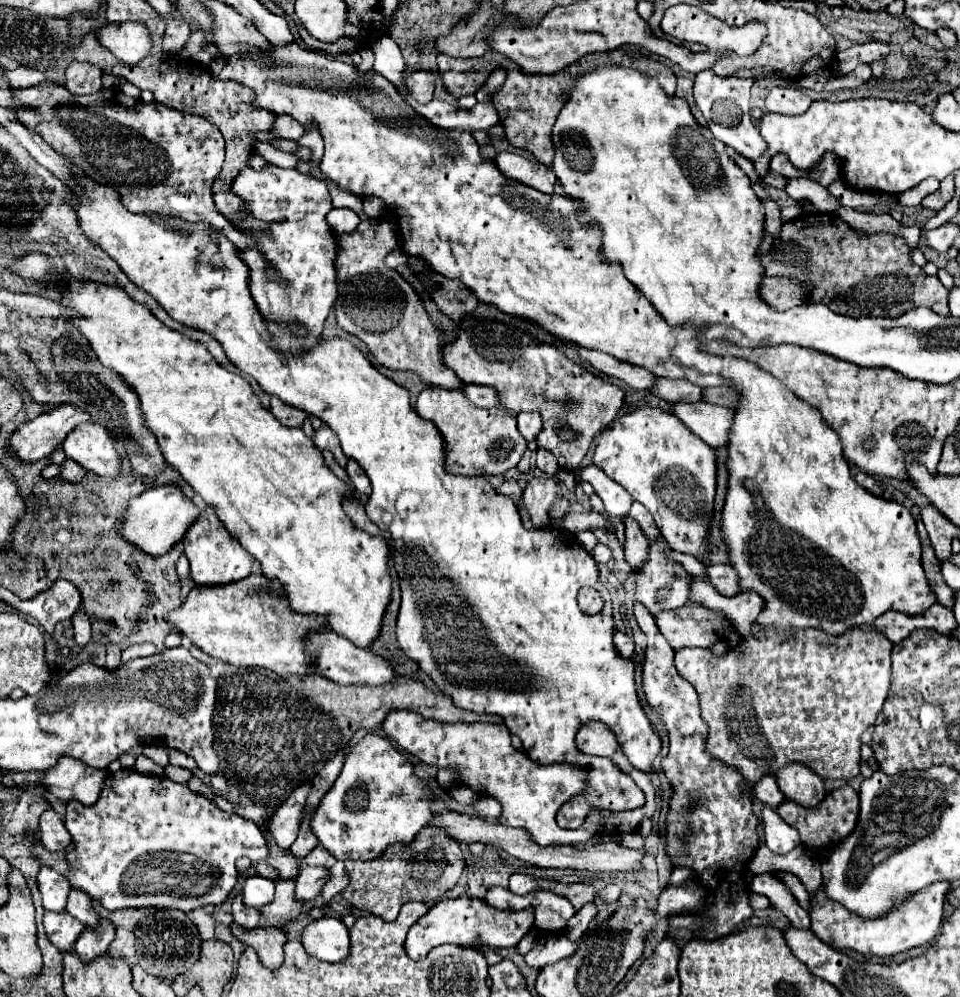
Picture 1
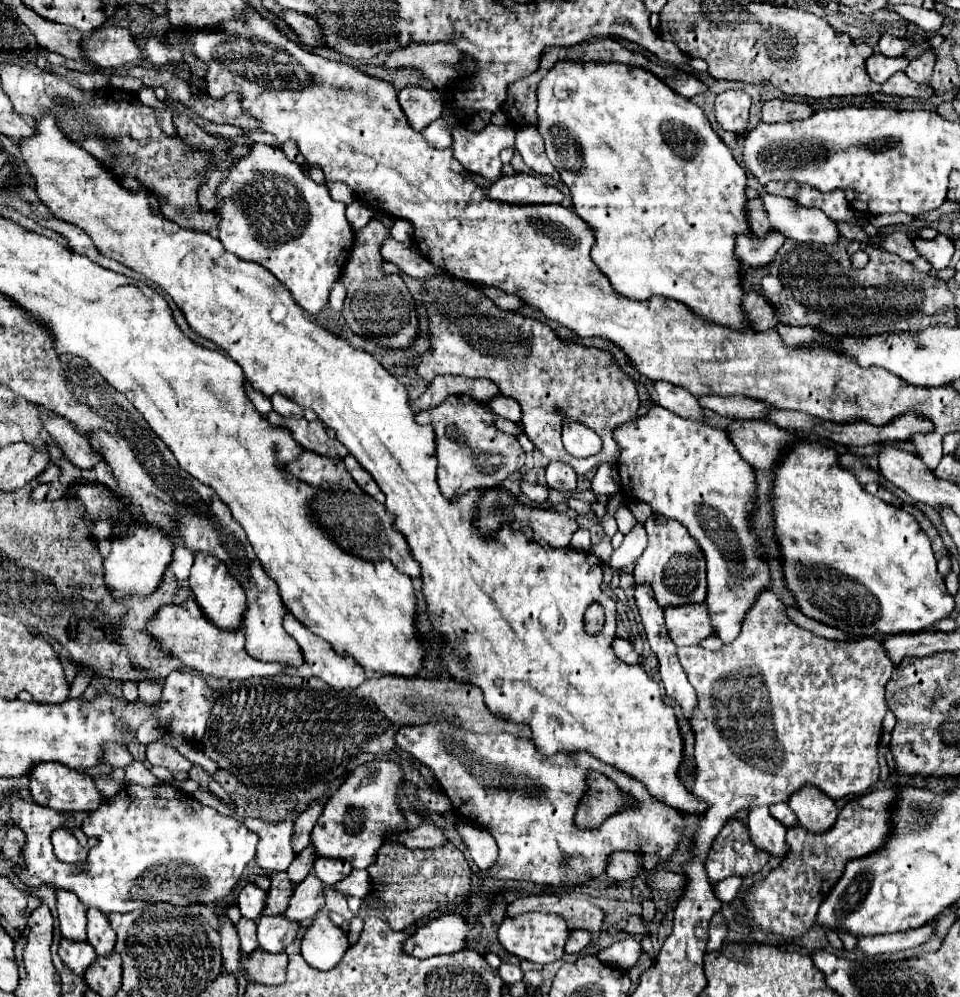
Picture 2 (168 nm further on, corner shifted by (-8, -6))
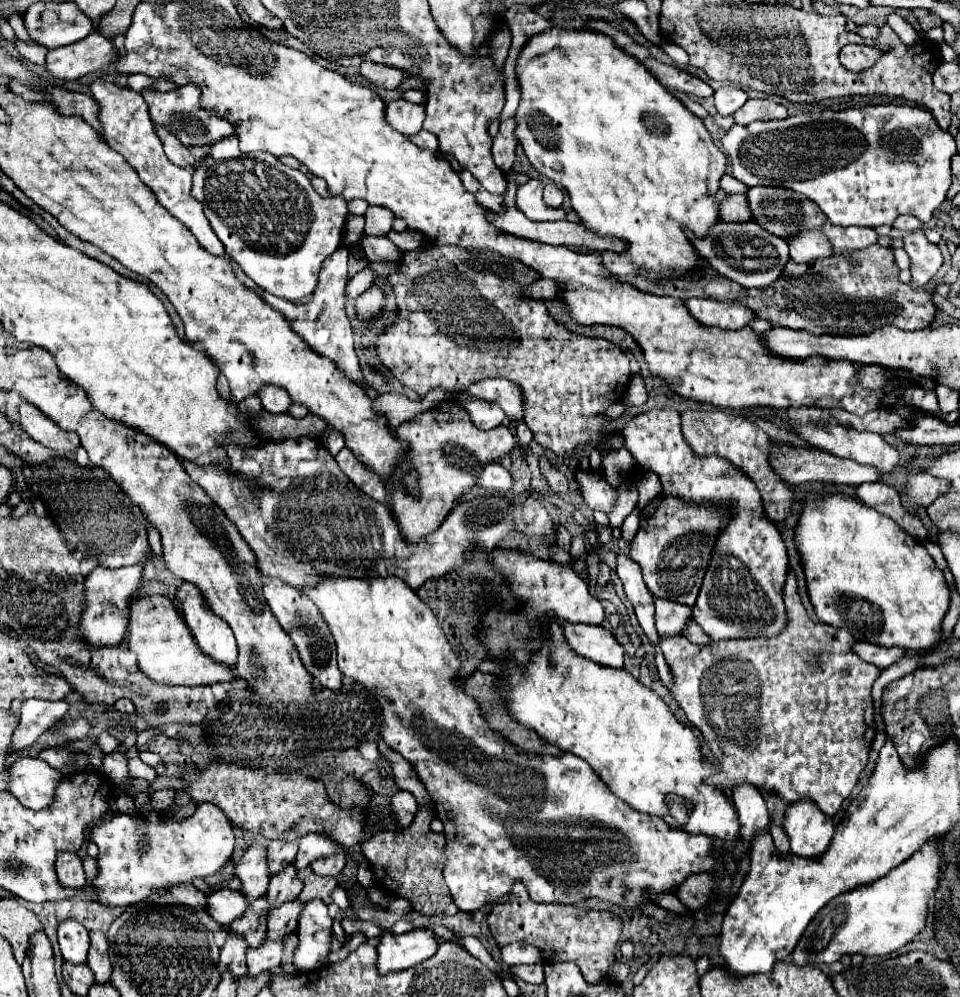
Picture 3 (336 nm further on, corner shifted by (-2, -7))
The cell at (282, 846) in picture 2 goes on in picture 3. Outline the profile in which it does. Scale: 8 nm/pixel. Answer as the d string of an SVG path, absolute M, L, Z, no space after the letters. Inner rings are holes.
M252 846L250 850L244 852L240 862L234 868L234 874L240 878L242 888L240 892L244 894L246 902L250 904L256 898L262 898L268 888L268 864L266 864L266 848L264 846Z

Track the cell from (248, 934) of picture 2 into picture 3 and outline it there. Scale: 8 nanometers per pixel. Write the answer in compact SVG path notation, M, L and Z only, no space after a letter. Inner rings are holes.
M228 934L226 944L222 948L220 954L220 972L230 972L234 980L238 980L240 976L246 976L246 940L242 940L242 936L238 934Z

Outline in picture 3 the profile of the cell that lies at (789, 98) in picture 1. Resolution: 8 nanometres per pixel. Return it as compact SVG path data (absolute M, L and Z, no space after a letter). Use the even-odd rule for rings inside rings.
M746 100L746 104L732 114L736 124L750 124L754 120L774 120L786 116L788 108L774 100Z

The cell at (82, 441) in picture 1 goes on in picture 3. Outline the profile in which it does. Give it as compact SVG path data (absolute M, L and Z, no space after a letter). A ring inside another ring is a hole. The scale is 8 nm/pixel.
M22 400L20 404L20 426L36 442L52 450L76 450L80 448L80 438L74 432L62 430L56 422L44 416L34 404Z

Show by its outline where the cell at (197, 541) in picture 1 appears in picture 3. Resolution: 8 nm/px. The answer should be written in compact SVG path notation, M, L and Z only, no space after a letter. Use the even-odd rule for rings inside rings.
M182 584L176 592L176 600L182 608L182 618L188 624L198 648L214 662L228 668L236 666L238 646L232 630L220 616L216 616L208 604L200 598L200 592L192 584Z

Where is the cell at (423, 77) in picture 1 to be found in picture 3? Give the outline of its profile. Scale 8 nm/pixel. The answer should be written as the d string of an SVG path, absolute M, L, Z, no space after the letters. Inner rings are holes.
M396 100L386 106L386 120L392 124L398 132L412 136L422 130L424 122L424 104L412 104L406 100Z

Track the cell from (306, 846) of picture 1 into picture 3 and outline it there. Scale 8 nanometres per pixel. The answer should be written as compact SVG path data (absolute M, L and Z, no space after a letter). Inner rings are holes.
M294 866L284 868L282 872L278 872L276 876L270 878L268 892L266 892L268 910L272 910L284 902L296 900L300 892L302 892L302 880L298 878L298 870Z

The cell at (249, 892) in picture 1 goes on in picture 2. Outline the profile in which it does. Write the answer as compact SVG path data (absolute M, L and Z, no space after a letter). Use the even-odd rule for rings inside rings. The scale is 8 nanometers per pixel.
M246 883L238 895L238 909L242 917L256 921L266 909L266 899L268 899L268 891L260 889L254 883Z

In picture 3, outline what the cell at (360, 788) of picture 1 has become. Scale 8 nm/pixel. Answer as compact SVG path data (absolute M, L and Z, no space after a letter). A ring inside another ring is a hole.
M308 834L308 836L298 840L298 854L294 860L294 868L302 870L302 868L310 866L312 860L322 858L322 856L330 856L330 854L340 852L340 850L344 850L344 846L334 844L332 840L328 840L328 836Z

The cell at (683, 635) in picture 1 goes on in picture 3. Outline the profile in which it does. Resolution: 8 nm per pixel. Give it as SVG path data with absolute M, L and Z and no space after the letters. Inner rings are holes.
M654 598L656 606L656 630L660 636L672 636L672 634L682 634L684 626L692 618L692 608L684 604L676 604L672 600L664 598Z

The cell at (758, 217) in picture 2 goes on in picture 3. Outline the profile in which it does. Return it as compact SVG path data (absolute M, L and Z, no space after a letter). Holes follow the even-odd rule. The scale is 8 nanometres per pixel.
M728 194L724 198L724 202L720 202L720 220L724 220L724 222L748 222L748 220L752 220L746 196L744 194Z

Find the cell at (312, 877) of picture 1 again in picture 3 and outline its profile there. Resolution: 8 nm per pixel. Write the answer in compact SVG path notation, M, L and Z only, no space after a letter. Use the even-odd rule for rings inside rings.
M294 900L294 902L286 902L274 910L268 912L268 932L266 938L282 938L286 934L292 934L296 930L298 924L298 916L302 912L304 904Z

